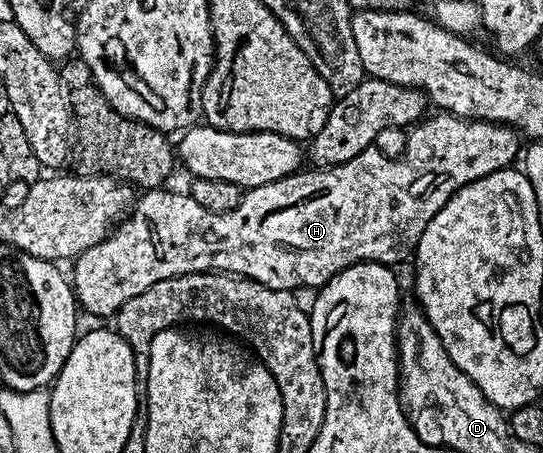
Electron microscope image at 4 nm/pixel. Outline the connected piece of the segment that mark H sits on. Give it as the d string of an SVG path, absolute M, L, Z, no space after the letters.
M438 112L435 115L435 118L427 117L425 120L419 121L407 133L406 150L402 153L400 160L384 156L379 150L371 148L360 152L360 156L352 156L352 160L348 160L339 166L310 168L307 169L307 174L305 172L289 174L288 177L280 182L269 182L268 184L249 187L243 193L242 199L238 201L236 208L223 210L220 214L212 212L208 208L200 208L200 204L196 204L196 200L192 200L190 193L185 191L176 192L167 187L143 191L131 207L130 213L114 229L111 229L104 241L101 241L100 244L85 247L80 252L82 254L74 266L74 278L72 274L72 289L79 307L85 313L87 311L100 318L106 316L110 318L117 313L119 307L125 304L129 298L140 296L140 292L146 291L152 284L159 283L160 280L178 278L180 275L199 272L229 272L238 277L252 278L255 282L264 284L273 290L293 292L300 286L321 288L326 285L328 280L336 277L341 270L354 266L357 262L378 262L381 266L397 267L397 262L402 262L405 258L407 261L414 251L418 249L418 241L424 232L424 228L428 228L432 216L436 216L436 212L440 212L440 208L444 208L444 204L456 191L478 178L488 176L497 170L507 169L513 163L510 161L518 154L518 138L520 139L520 134L512 126L504 126L496 122L458 118L454 114L445 112Z

